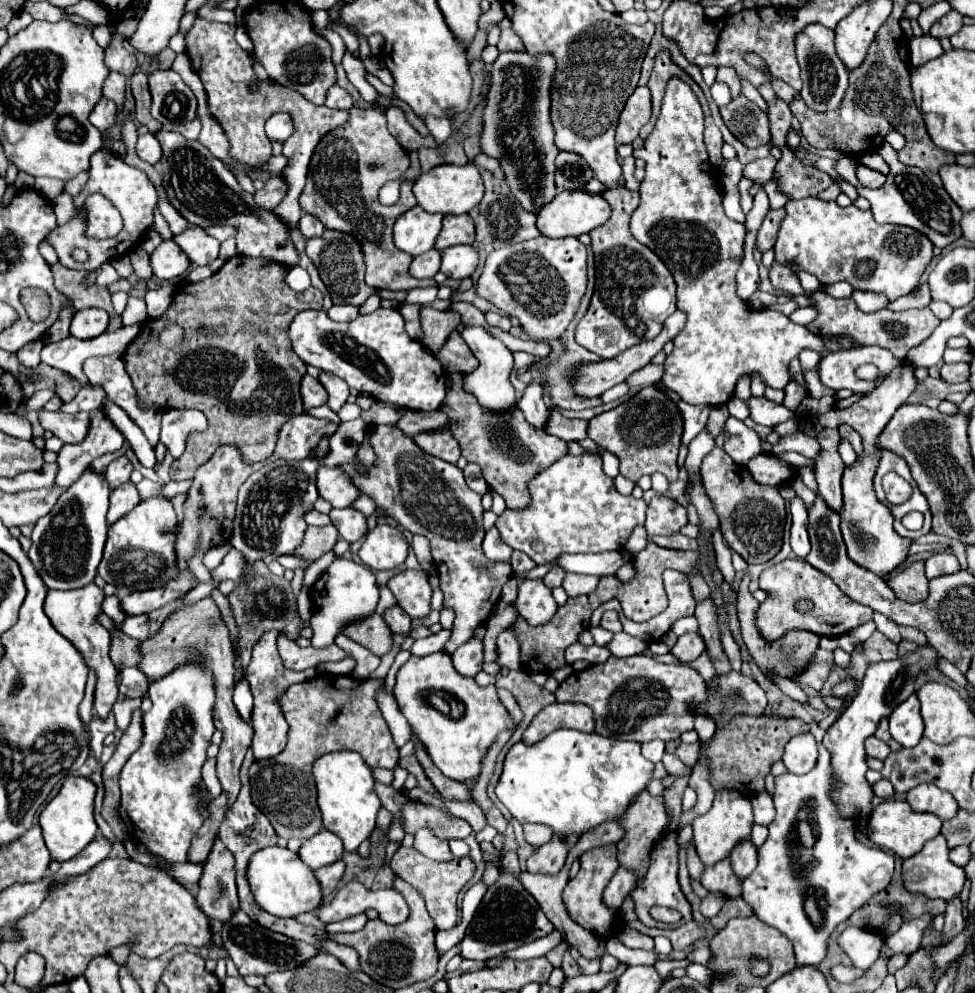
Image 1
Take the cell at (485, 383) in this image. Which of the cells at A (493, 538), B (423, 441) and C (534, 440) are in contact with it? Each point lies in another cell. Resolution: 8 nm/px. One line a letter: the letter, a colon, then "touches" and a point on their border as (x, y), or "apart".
A: apart
B: apart
C: touches (480, 403)

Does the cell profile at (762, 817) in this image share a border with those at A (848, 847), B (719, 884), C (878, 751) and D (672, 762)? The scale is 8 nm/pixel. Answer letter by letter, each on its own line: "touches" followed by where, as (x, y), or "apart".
A: touches (775, 810)
B: apart
C: apart
D: apart

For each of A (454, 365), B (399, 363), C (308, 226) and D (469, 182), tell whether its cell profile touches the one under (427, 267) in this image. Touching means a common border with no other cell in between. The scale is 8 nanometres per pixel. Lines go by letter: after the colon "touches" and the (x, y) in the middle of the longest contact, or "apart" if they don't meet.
A: apart
B: apart
C: apart
D: apart

